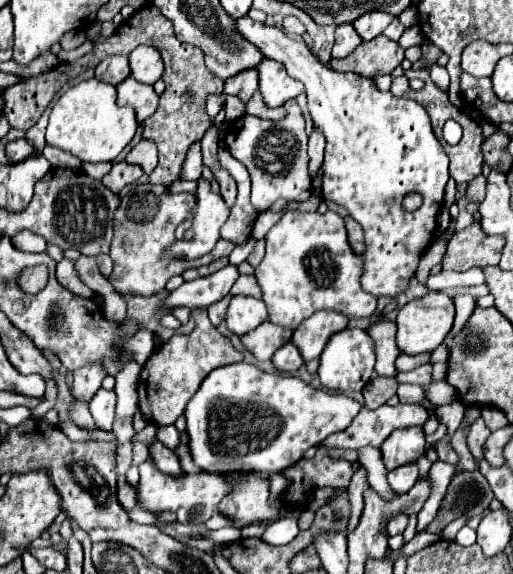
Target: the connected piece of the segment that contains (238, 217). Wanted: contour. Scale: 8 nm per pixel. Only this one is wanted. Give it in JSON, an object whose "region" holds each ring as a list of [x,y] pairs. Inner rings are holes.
{"region":[[[220,143],[218,149],[218,157],[222,167],[226,167],[230,171],[230,175],[236,179],[238,183],[238,199],[230,211],[228,221],[222,227],[222,239],[232,241],[234,245],[242,245],[244,241],[250,239],[252,235],[252,213],[256,215],[256,209],[250,203],[250,175],[246,171],[246,167],[242,163],[238,163],[226,149],[224,143]]]}

